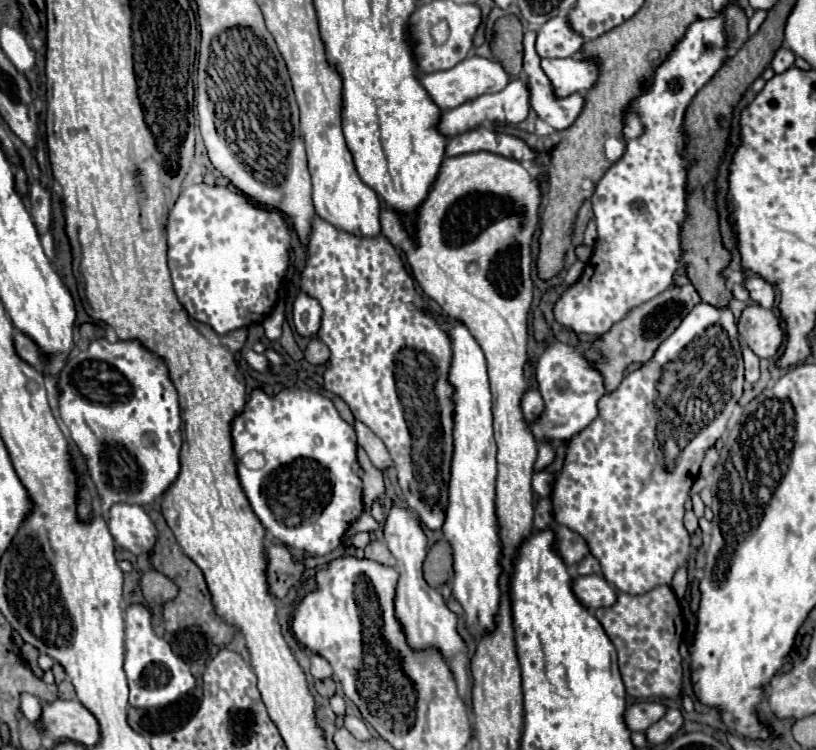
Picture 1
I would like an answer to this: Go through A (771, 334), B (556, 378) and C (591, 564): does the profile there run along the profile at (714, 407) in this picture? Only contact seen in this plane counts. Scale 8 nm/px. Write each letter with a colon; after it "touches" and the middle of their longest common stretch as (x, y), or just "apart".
A: touches (738, 331)
B: touches (592, 421)
C: touches (599, 562)

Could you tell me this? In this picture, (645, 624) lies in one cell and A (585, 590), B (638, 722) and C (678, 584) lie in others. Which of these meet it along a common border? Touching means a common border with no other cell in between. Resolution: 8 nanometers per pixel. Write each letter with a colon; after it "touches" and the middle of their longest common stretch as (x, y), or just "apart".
A: touches (610, 605)
B: touches (645, 700)
C: touches (673, 592)

